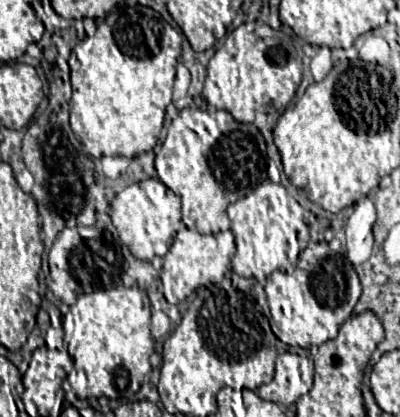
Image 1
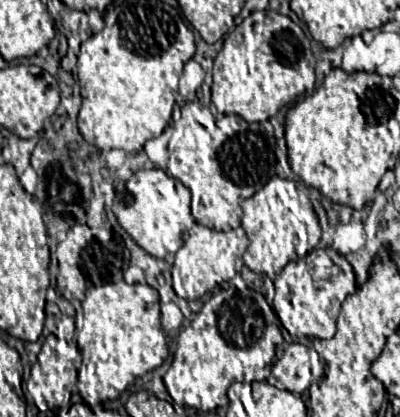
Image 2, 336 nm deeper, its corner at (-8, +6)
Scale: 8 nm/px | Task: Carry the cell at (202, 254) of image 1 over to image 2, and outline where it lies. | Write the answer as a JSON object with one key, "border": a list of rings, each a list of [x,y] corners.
{"border":[[[194,225],[188,233],[186,243],[178,253],[174,255],[174,264],[172,265],[172,286],[175,293],[188,301],[200,299],[204,293],[212,291],[218,283],[230,281],[241,270],[244,253],[238,257],[238,253],[232,249],[226,233],[208,229],[204,225]]]}

